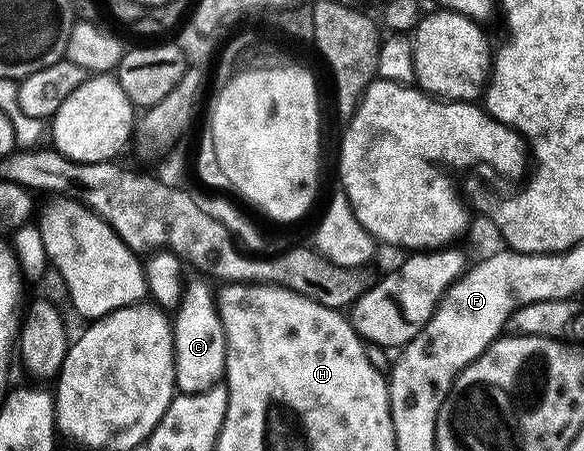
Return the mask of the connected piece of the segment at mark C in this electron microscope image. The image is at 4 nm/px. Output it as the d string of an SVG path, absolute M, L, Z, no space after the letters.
M205 282L184 287L176 307L173 324L173 355L175 356L176 389L182 394L198 394L218 385L225 377L225 328L217 310L215 290Z

